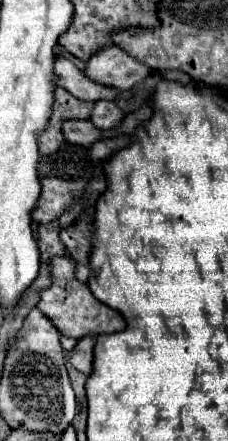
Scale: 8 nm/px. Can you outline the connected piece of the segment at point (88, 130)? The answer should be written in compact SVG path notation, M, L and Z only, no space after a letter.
M77 119L75 121L63 121L61 131L69 143L83 145L83 147L89 147L97 139L101 139L101 131L97 127L93 127L91 121L77 121Z

